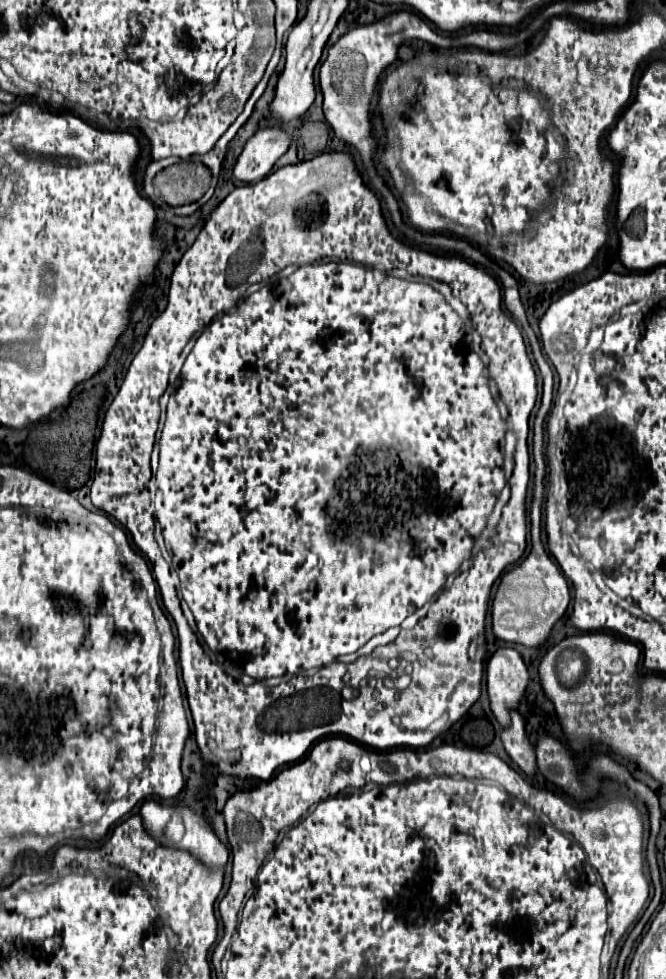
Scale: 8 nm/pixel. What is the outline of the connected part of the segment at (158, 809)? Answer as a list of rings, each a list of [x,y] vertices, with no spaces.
[[[148,800],[140,808],[140,818],[148,834],[158,838],[158,834],[162,834],[164,824],[170,820],[170,806],[164,806],[162,802],[156,802],[156,800]]]

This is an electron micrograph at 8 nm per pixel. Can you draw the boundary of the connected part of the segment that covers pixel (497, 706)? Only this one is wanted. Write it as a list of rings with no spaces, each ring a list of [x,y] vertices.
[[[498,648],[498,652],[488,660],[486,680],[492,714],[498,724],[506,728],[510,726],[510,710],[520,706],[528,686],[528,668],[514,648]]]

